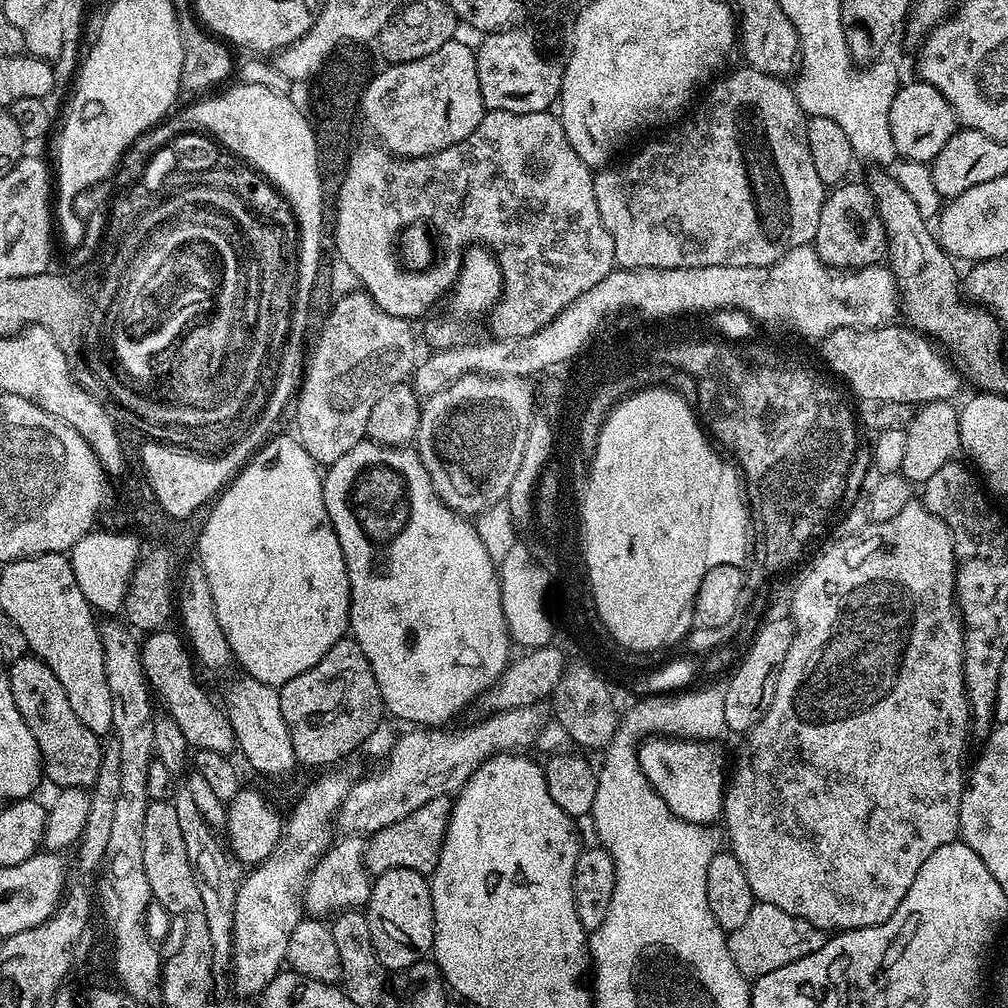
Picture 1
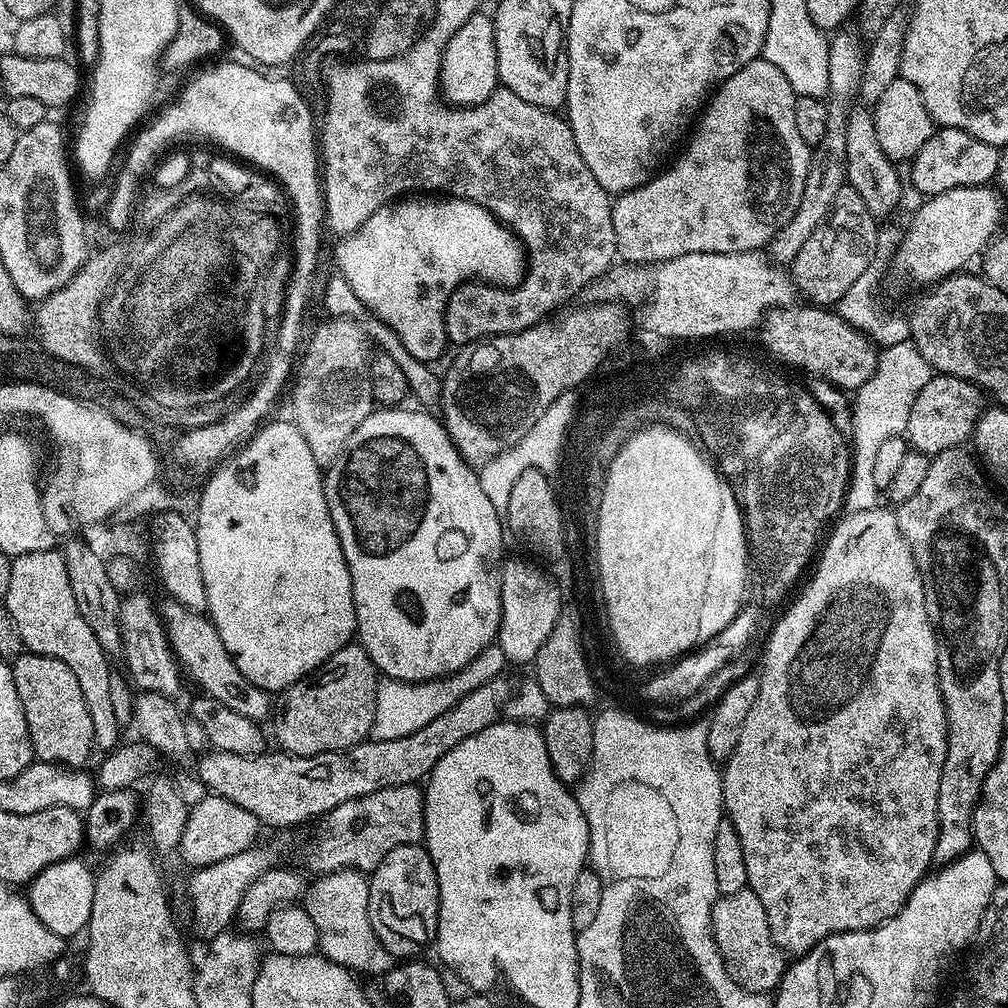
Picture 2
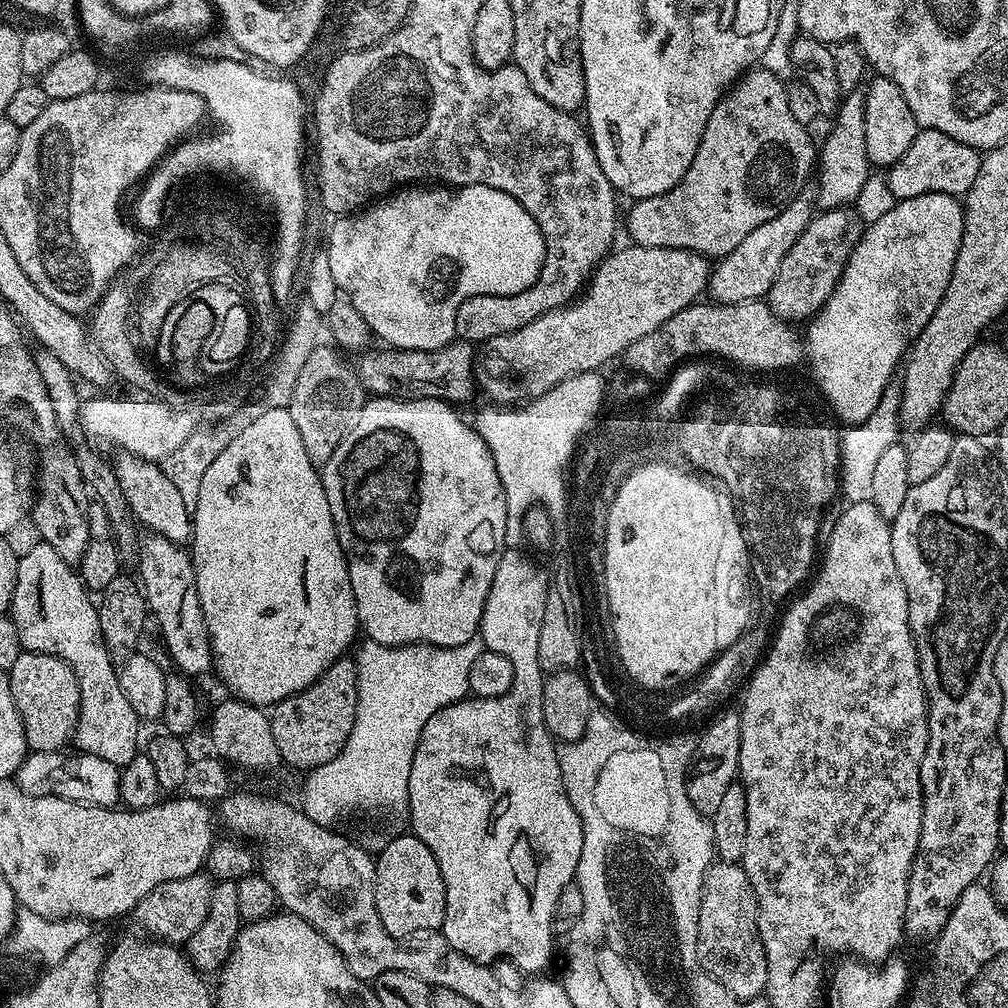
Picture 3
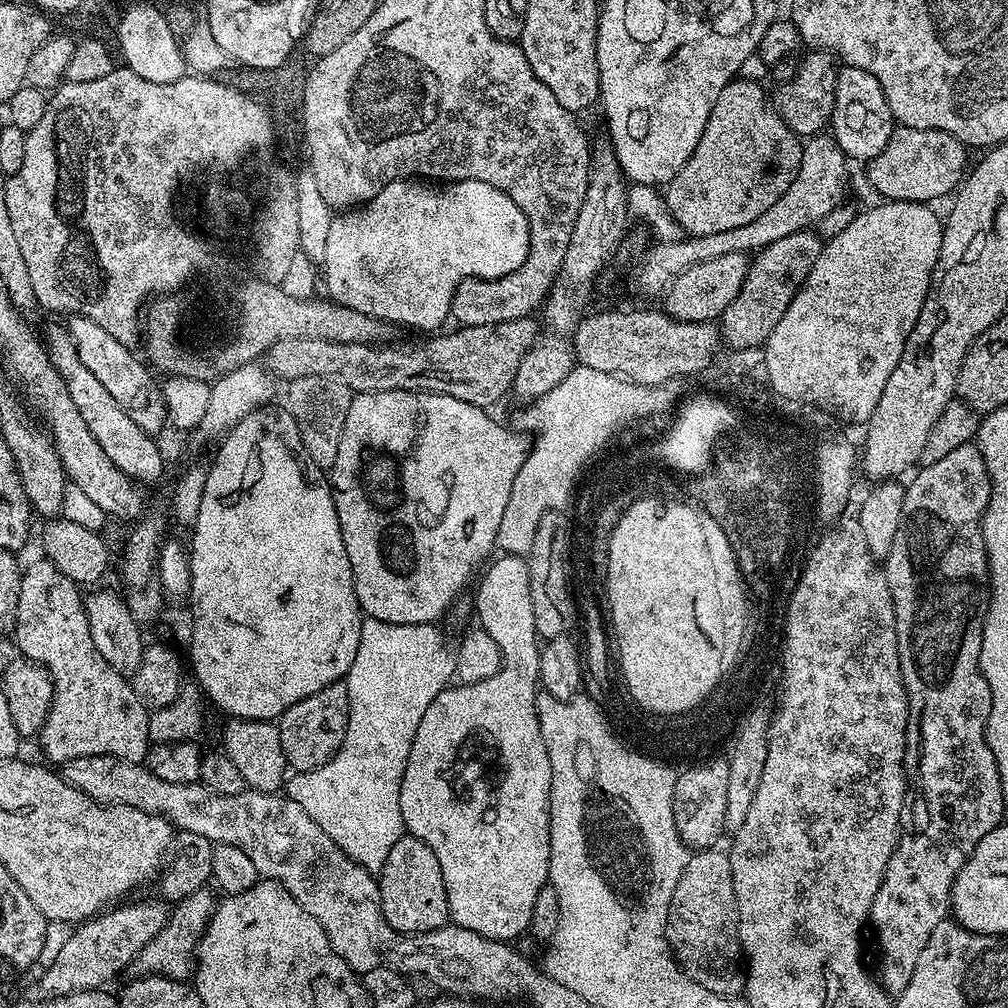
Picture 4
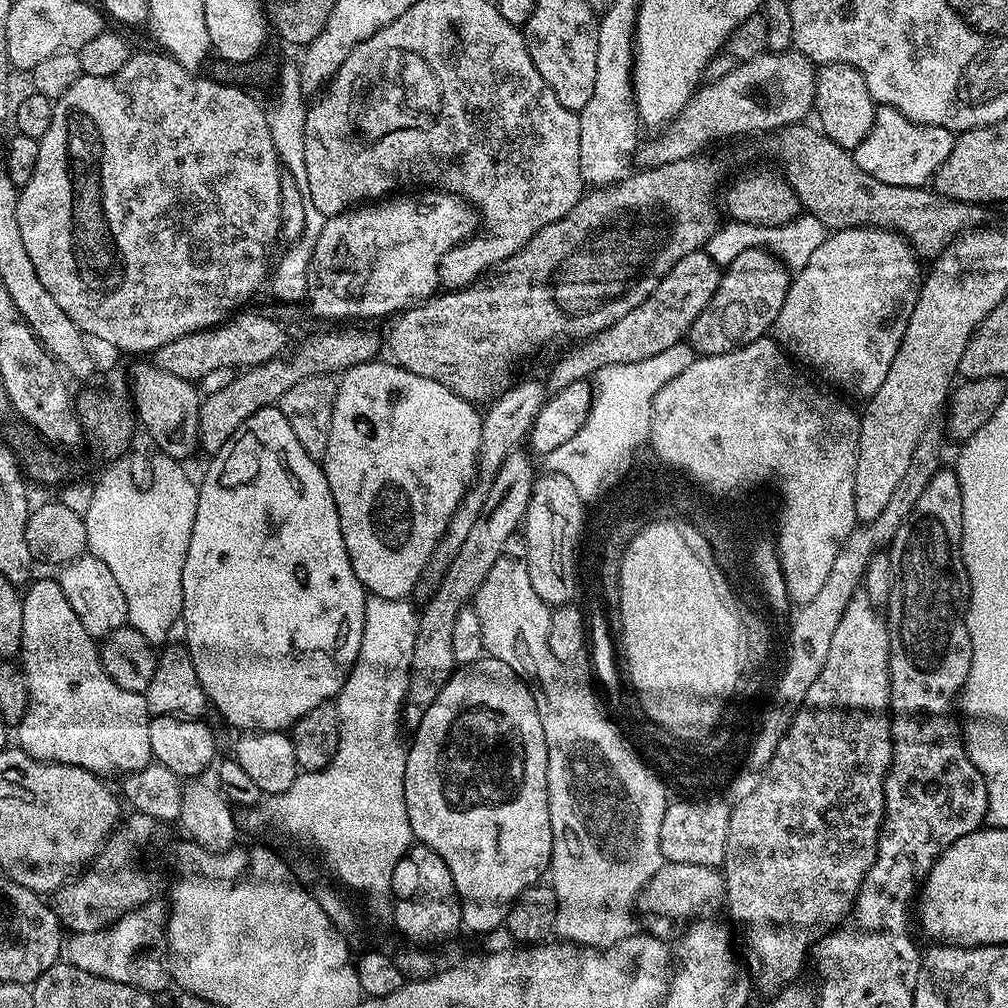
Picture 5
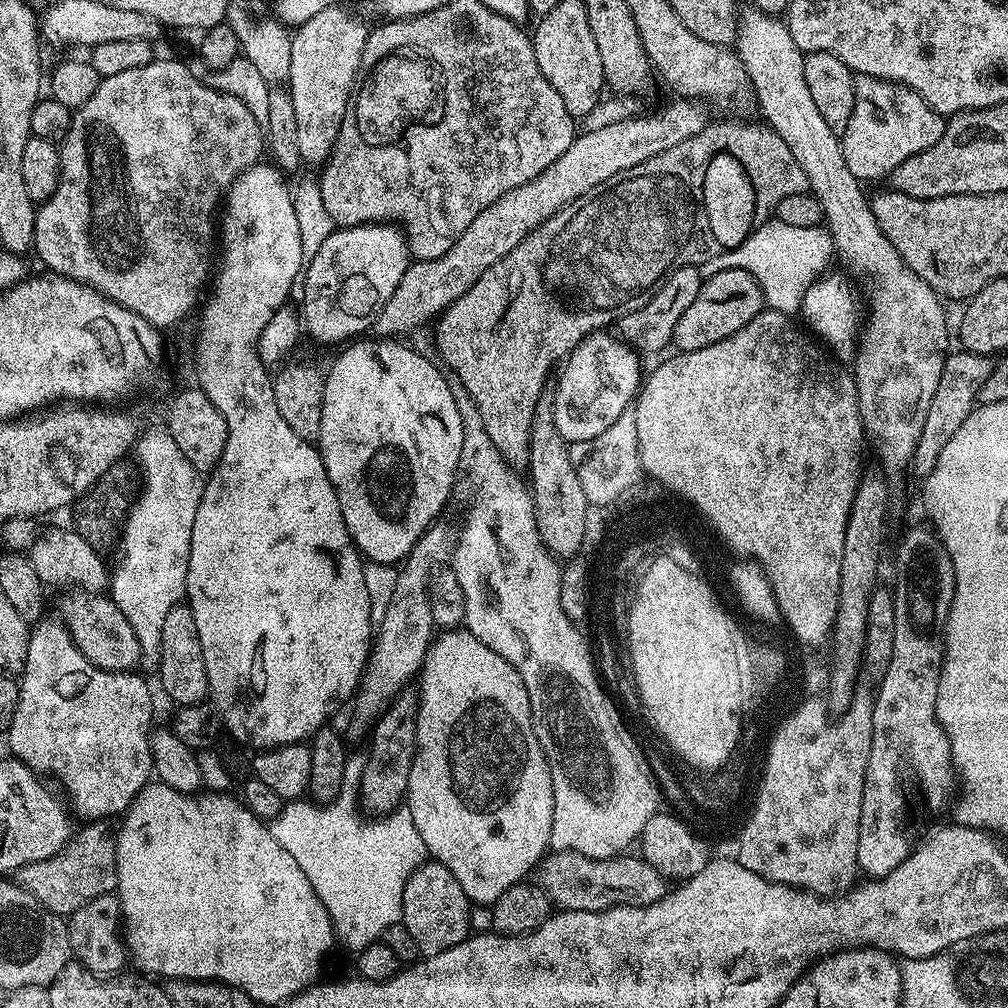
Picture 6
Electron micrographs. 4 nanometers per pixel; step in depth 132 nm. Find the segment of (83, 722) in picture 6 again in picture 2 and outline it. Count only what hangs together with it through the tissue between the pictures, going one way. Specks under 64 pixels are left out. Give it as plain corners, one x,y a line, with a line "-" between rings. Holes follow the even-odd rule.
53,550
50,552
35,552
34,554
22,554
21,556
15,557
12,562
12,569
10,570
10,590
6,590
6,598
2,601
3,607
8,608
10,610
10,618
14,618
14,626
18,626
18,634
22,634
22,642
24,643
25,649
30,652
37,652
38,654
42,654
43,656
53,656
54,658
58,658
62,662
66,662
66,666
70,666
70,670
74,670
74,678
78,678
78,686
82,686
82,694
86,697
86,710
90,710
90,722
94,722
94,738
96,739
95,747
97,749
104,748
103,750
111,750
117,745
121,743
122,737
122,727
118,724
116,718
114,718
113,704
110,702
109,695
109,681
110,676
114,673
111,667
108,667
108,663
110,663
110,657
107,652
102,650
102,646
98,646
98,638
94,638
94,630
90,630
90,626
86,626
86,618
82,618
82,613
78,610
78,602
74,602
74,590
70,590
70,578
66,574
66,562
64,561
63,555
59,551

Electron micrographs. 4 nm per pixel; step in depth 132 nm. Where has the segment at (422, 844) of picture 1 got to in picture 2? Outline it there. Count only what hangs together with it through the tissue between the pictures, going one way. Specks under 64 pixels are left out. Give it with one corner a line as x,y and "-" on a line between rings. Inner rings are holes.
419,783
386,786
374,794
354,798
334,806
323,817
324,837
304,860
313,868
313,873
336,872
340,868
355,868
357,872
371,874
394,850
394,846
419,844
424,839
424,794

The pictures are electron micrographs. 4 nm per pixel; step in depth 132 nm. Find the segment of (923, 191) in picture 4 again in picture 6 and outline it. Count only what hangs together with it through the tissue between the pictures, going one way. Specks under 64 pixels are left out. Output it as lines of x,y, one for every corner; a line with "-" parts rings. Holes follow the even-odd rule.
856,76
858,86
876,86
872,92
872,118
862,118
862,114
852,114
846,130
842,134
840,145
846,158
846,166
854,178
861,182
880,180
891,177
892,171
908,158
922,154
922,150
930,150
938,138
942,138
945,117
933,108
917,93
906,94
906,98
898,98
893,88
893,80
879,80
873,76

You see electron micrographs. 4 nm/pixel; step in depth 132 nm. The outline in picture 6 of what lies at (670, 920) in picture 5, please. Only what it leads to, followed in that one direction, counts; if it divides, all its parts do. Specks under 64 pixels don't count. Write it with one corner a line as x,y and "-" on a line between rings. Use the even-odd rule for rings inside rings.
553,851
540,861
539,872
540,887
551,898
553,905
565,912
601,912
614,906
645,908
661,900
670,891
666,877
658,874
654,866
636,854
622,854
610,860
591,860
577,852

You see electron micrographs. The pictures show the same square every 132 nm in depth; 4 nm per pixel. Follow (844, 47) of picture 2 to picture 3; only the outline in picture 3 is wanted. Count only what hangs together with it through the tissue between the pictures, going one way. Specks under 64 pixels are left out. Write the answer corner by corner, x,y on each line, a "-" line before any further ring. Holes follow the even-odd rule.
801,191
770,222
762,222
758,230
750,230
730,254
719,257
715,261
708,277
707,295
717,304
737,304
747,300
759,300
767,297
770,286
774,282
774,274
778,274
778,266
782,266
782,258
798,242
798,238
806,230
814,215
814,196
811,191

